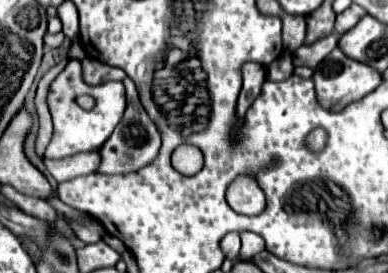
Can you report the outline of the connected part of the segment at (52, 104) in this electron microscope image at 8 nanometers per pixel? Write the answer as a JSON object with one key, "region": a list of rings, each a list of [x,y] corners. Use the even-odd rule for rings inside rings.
{"region":[[[69,60],[65,70],[55,78],[49,92],[49,110],[53,116],[53,138],[47,146],[45,158],[67,158],[79,152],[99,150],[111,136],[125,112],[125,86],[123,82],[103,82],[91,86],[83,80],[83,66],[79,60]],[[79,94],[89,94],[95,98],[95,108],[83,110],[75,98]]]}

